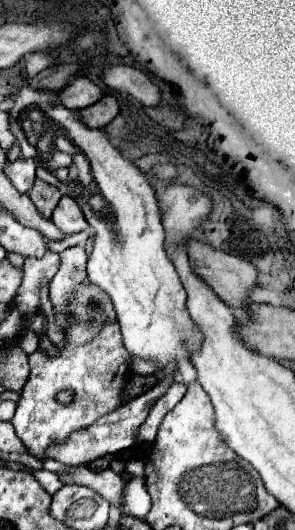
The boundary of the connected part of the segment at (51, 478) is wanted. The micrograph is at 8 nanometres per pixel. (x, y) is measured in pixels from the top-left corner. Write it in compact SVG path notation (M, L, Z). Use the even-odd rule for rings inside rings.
M43 469L39 471L35 470L32 473L50 495L54 495L63 486L62 482L60 482L60 479L58 478L58 475L54 472Z

